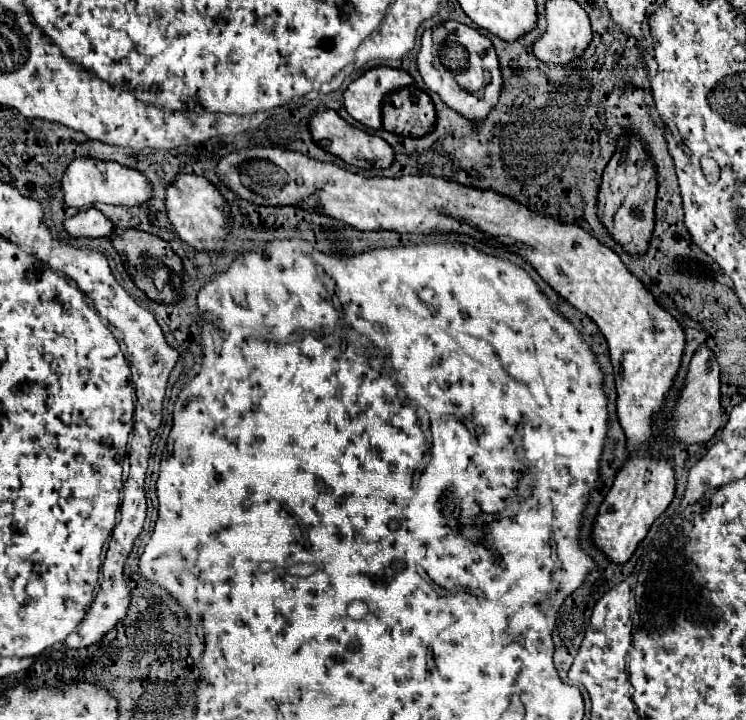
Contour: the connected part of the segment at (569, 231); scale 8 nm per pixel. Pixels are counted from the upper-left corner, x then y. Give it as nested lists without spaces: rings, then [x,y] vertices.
[[[250,147],[238,149],[220,159],[216,165],[216,175],[220,181],[238,197],[256,203],[256,205],[296,205],[304,211],[314,213],[316,207],[312,203],[312,195],[318,195],[318,213],[344,221],[356,229],[390,229],[398,233],[466,233],[476,239],[492,241],[494,245],[506,245],[508,249],[522,255],[538,275],[558,291],[566,301],[570,301],[578,311],[588,315],[604,333],[610,359],[616,373],[616,391],[618,391],[618,419],[628,439],[628,461],[616,475],[612,489],[608,491],[604,503],[600,505],[598,519],[594,523],[594,543],[614,561],[626,563],[638,543],[646,537],[650,525],[668,509],[676,493],[676,475],[674,465],[660,455],[650,453],[650,445],[654,443],[654,421],[652,417],[664,409],[664,401],[674,385],[676,373],[680,369],[682,353],[684,353],[684,329],[680,323],[662,309],[654,295],[642,285],[642,281],[632,275],[620,257],[604,247],[596,237],[586,233],[578,225],[562,225],[552,217],[542,217],[530,213],[524,205],[496,193],[496,191],[480,191],[472,187],[464,187],[454,181],[446,181],[432,175],[420,177],[366,177],[360,173],[346,171],[336,163],[326,163],[312,159],[304,153],[280,149],[280,147]]]

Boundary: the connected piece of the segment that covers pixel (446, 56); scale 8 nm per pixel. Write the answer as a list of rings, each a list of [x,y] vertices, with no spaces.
[[[446,21],[444,23],[448,37],[444,43],[436,45],[432,39],[432,29],[426,29],[422,35],[422,47],[418,53],[418,71],[426,83],[426,87],[444,99],[448,107],[462,113],[466,119],[478,121],[488,115],[488,111],[496,105],[500,97],[502,77],[498,67],[498,57],[494,53],[492,41],[478,33],[476,29],[458,23],[458,21]]]

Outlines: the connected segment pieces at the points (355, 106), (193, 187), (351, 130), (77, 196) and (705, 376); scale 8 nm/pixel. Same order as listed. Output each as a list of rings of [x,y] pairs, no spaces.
[[[368,69],[344,91],[344,107],[358,123],[370,129],[380,129],[380,105],[384,95],[408,85],[412,85],[412,77],[402,69]]]
[[[178,175],[166,187],[166,215],[174,225],[178,237],[198,251],[220,251],[224,249],[224,237],[230,231],[228,203],[220,191],[204,177]]]
[[[324,109],[324,111],[312,113],[308,117],[308,129],[310,129],[310,135],[312,135],[312,139],[316,141],[318,147],[324,147],[324,151],[328,151],[332,155],[338,155],[342,161],[346,161],[346,163],[350,163],[354,167],[362,167],[362,169],[390,167],[390,163],[394,159],[394,151],[384,139],[380,139],[376,135],[370,135],[370,133],[346,123],[332,109]]]
[[[78,157],[72,161],[62,177],[62,193],[64,203],[74,209],[88,209],[94,203],[108,203],[108,205],[142,205],[150,199],[152,187],[146,177],[136,171],[122,167],[112,161],[98,161],[90,157]]]
[[[700,347],[694,357],[692,357],[692,363],[690,363],[690,371],[688,371],[688,377],[686,377],[686,385],[680,393],[680,399],[678,399],[678,405],[676,405],[676,411],[672,415],[672,423],[670,427],[674,429],[674,437],[682,443],[706,443],[714,437],[714,433],[720,429],[722,425],[722,407],[720,407],[720,365],[712,353],[712,349],[708,347]]]

